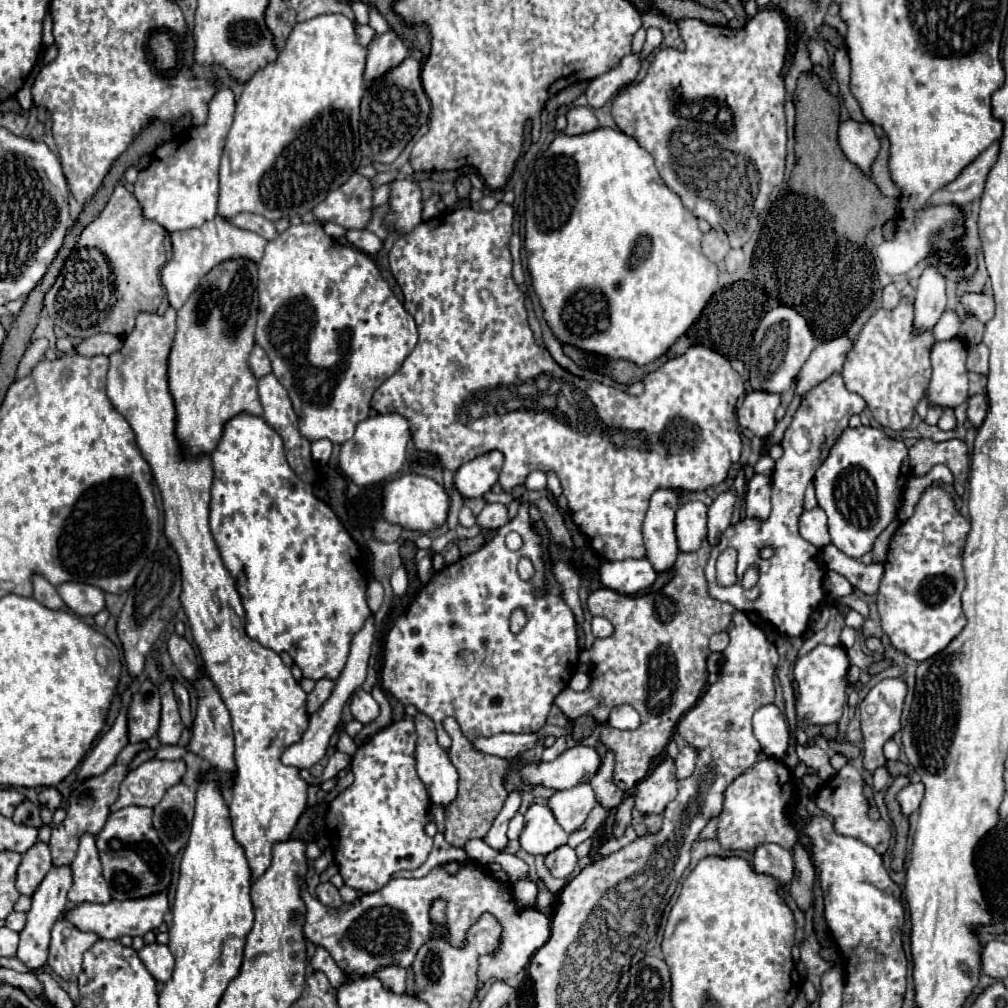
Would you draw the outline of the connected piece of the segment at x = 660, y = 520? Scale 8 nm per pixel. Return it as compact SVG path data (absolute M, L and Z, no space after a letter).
M658 489L650 499L650 507L642 525L646 559L658 573L670 569L678 557L678 543L674 535L676 509L678 509L676 491Z

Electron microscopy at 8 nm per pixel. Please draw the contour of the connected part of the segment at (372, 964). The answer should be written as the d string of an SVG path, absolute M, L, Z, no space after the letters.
M474 861L460 863L454 875L450 875L444 865L438 865L422 879L392 879L380 891L356 899L350 907L344 903L338 909L328 909L308 893L306 885L300 887L300 897L306 905L306 921L302 927L306 941L324 947L344 973L374 973L388 965L410 967L430 935L434 931L440 935L428 915L434 899L446 901L444 939L448 939L452 947L464 947L466 933L484 913L494 915L502 925L496 951L482 955L478 961L478 989L490 979L506 981L518 975L528 965L532 953L550 937L550 919L534 907L520 907L512 895L512 885L494 879L488 869Z

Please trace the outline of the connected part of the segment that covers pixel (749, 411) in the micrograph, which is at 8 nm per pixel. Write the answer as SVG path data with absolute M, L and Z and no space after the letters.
M750 391L740 405L738 411L738 423L746 429L750 429L756 437L766 437L772 433L776 419L774 413L780 405L780 397L772 393L756 393Z

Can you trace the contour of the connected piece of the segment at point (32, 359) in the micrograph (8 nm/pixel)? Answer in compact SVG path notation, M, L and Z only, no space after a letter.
M36 339L28 345L24 357L20 359L20 365L18 365L18 379L22 377L28 377L32 367L44 359L44 351L48 349L48 341L46 339Z

